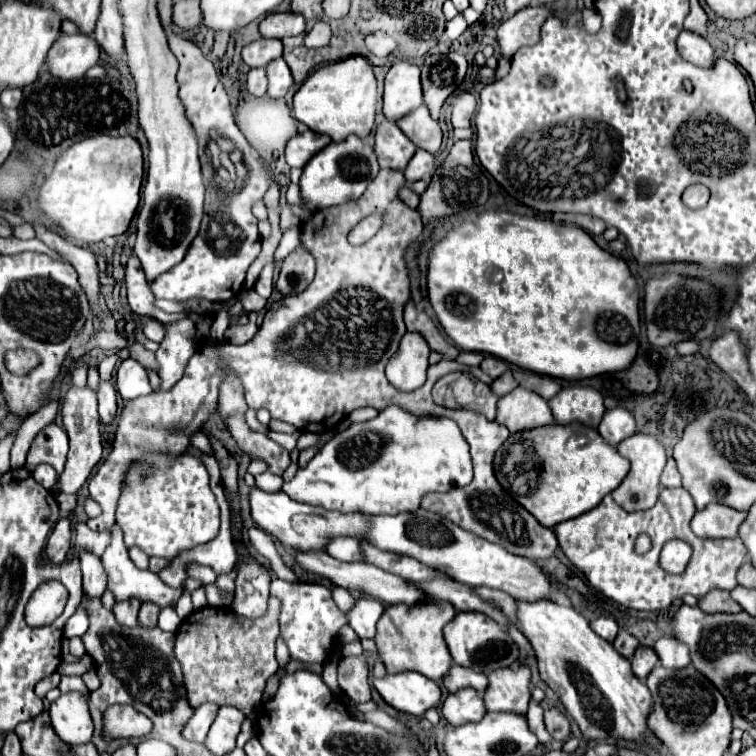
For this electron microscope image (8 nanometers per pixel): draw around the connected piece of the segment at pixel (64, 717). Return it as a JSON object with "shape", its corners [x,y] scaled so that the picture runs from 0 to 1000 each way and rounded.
{"shape":[[[91,914],[67,930],[65,935],[67,959],[86,983],[104,985],[120,980],[123,954],[118,946],[115,925],[118,917]]]}

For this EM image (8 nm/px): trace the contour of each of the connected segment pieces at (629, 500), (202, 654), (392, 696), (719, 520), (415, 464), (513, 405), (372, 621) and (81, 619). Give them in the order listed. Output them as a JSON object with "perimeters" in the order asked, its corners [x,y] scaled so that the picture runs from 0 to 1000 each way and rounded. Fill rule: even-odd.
{"perimeters":[[[[840,573],[835,575],[835,581],[827,581],[824,586],[819,586],[816,591],[819,602],[824,602],[827,607],[832,607],[835,620],[829,626],[829,631],[824,634],[824,639],[808,652],[808,657],[813,660],[816,668],[821,668],[827,676],[848,676],[848,673],[858,673],[866,668],[872,649],[874,649],[874,623],[880,618],[882,602],[880,602],[880,591],[861,575],[853,573]]],[[[357,788],[353,810],[340,819],[319,816],[298,803],[269,803],[242,819],[234,835],[231,869],[242,882],[253,935],[282,927],[287,933],[321,935],[327,948],[340,948],[351,901],[369,885],[364,845],[369,840],[370,807],[370,794]]],[[[546,888],[493,898],[493,906],[517,935],[549,948],[557,948],[565,938],[578,935],[583,927],[581,906]]],[[[940,665],[930,676],[922,676],[914,700],[925,710],[975,710],[975,700],[988,684],[985,676],[972,676],[967,671],[959,671],[954,665]]],[[[515,536],[496,554],[467,560],[462,567],[433,583],[403,620],[393,623],[382,639],[374,639],[374,649],[390,663],[430,671],[433,676],[525,681],[536,676],[552,676],[557,671],[560,655],[565,652],[591,652],[602,644],[620,642],[623,634],[626,612],[620,589],[602,557],[591,552],[549,552],[536,541],[528,541],[528,536]]],[[[684,512],[660,528],[655,557],[660,562],[668,562],[676,573],[687,573],[716,562],[729,562],[731,549],[718,525],[692,512]]],[[[472,790],[467,806],[459,811],[459,827],[478,843],[496,843],[496,827],[501,821],[501,816],[507,813],[509,803],[504,795],[499,792],[488,792],[488,790]]],[[[102,803],[102,808],[89,819],[86,843],[104,843],[110,840],[110,835],[115,835],[115,829],[115,808],[110,808],[110,803]]]]}

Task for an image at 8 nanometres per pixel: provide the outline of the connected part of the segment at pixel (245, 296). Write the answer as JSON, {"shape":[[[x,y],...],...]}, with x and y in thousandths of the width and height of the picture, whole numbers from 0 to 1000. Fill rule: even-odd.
{"shape":[[[324,382],[321,388],[316,388],[316,390],[313,390],[313,398],[321,403],[321,409],[324,409],[327,414],[332,414],[332,411],[345,411],[345,409],[351,406],[351,401],[353,401],[353,396],[343,393],[335,382]]]}

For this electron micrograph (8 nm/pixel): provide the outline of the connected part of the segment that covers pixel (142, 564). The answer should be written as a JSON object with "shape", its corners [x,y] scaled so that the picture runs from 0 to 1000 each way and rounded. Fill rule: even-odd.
{"shape":[[[173,724],[173,726],[171,726],[171,734],[173,734],[173,742],[176,742],[184,753],[194,753],[194,750],[197,750],[197,737],[194,737],[187,726]]]}

